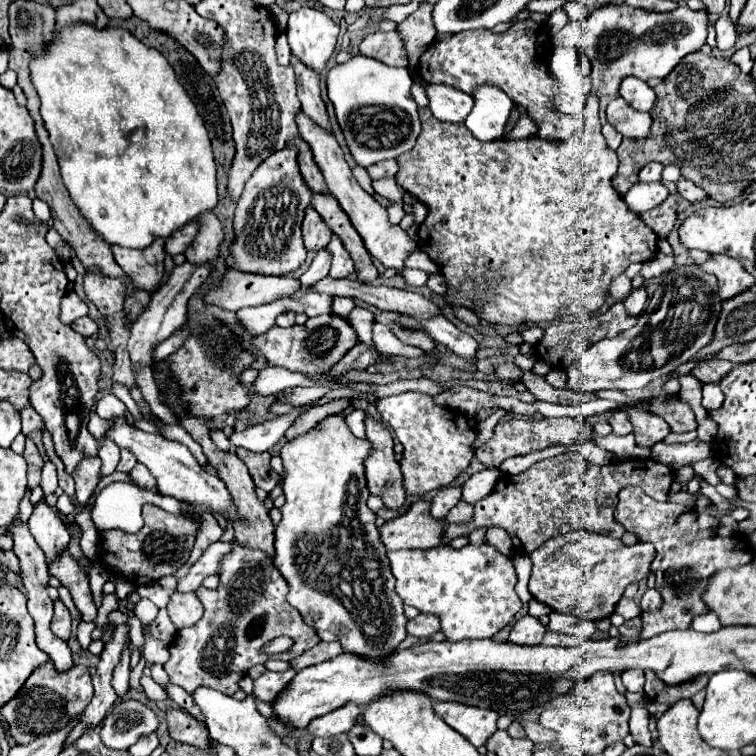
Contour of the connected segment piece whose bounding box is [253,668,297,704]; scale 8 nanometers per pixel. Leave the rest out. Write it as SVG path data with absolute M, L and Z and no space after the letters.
M293 668L285 670L285 672L269 672L265 670L257 680L255 680L255 690L253 694L257 698L261 698L263 702L273 704L273 700L279 696L279 692L293 680L297 672Z

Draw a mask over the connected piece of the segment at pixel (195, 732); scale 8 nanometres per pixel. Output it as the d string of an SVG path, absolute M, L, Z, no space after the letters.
M169 710L167 712L167 724L173 740L193 744L203 750L211 750L211 738L207 734L207 728L201 720L193 718L191 714L183 710Z

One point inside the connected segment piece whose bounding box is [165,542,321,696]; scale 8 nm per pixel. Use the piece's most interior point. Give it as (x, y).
(249, 609)

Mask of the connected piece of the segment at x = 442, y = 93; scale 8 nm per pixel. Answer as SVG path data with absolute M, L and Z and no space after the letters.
M431 84L427 88L427 96L433 116L451 124L463 124L473 106L473 96L443 84Z

